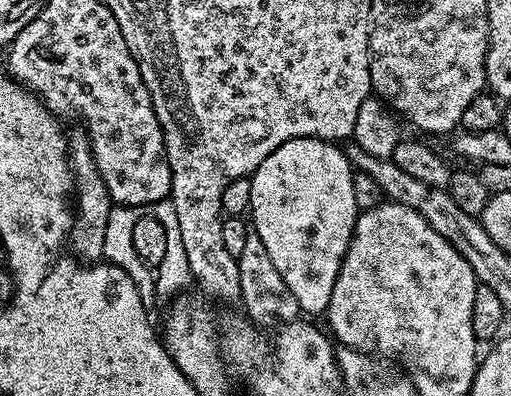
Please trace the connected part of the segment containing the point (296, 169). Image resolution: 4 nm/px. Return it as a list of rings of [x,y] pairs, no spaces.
[[[316,138],[289,139],[276,149],[249,176],[252,185],[249,218],[252,229],[264,241],[272,265],[276,265],[288,293],[296,297],[299,312],[321,316],[332,297],[332,285],[340,273],[344,253],[352,241],[354,226],[359,217],[354,188],[355,168],[346,159],[345,150],[337,142]]]

